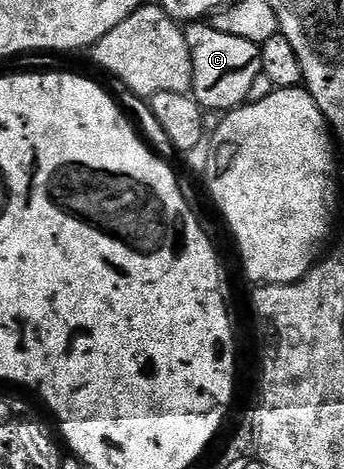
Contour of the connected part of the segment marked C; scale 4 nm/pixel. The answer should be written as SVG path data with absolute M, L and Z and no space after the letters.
M205 21L191 22L185 27L186 52L190 59L190 89L192 97L202 105L203 111L229 112L243 105L252 92L252 83L262 74L262 51L259 43L249 42L240 36L220 32L213 24Z

